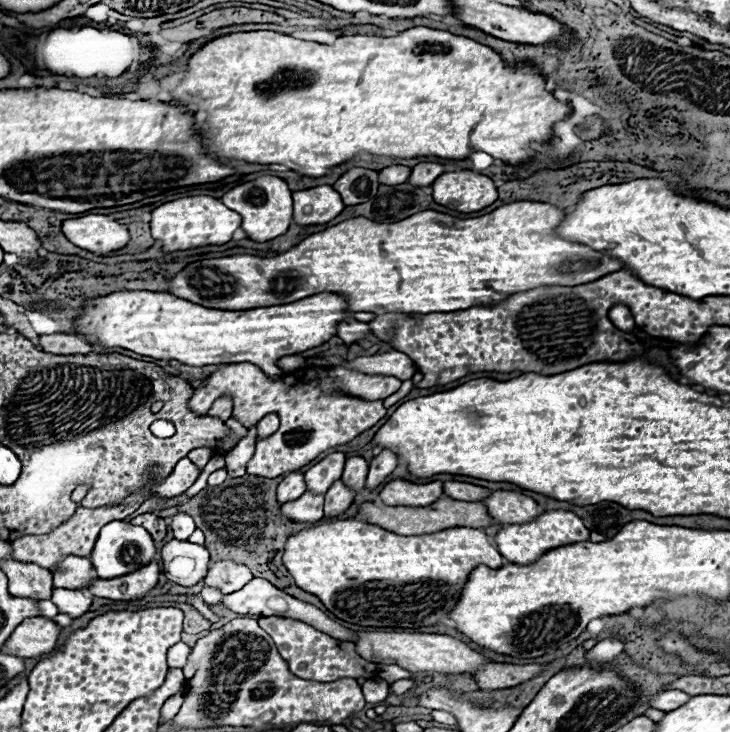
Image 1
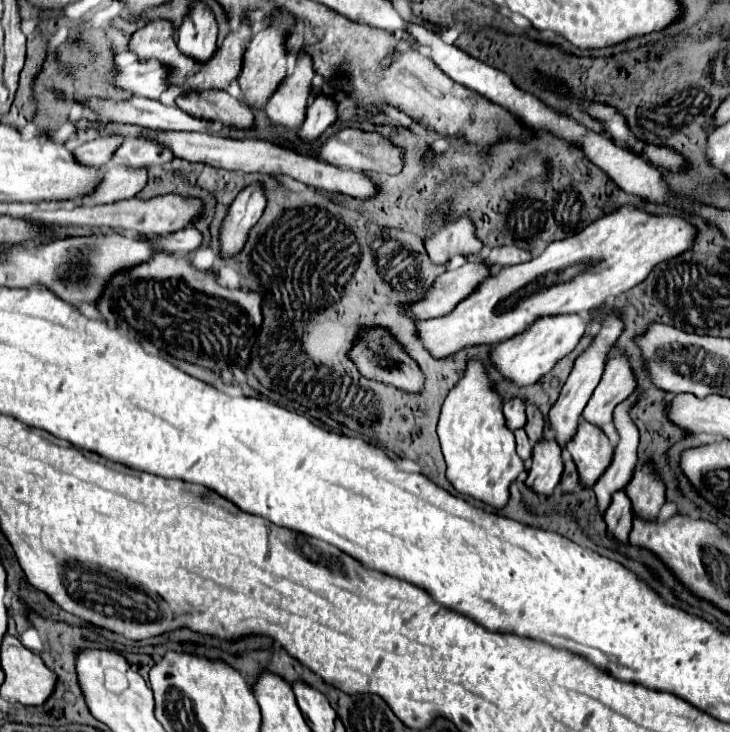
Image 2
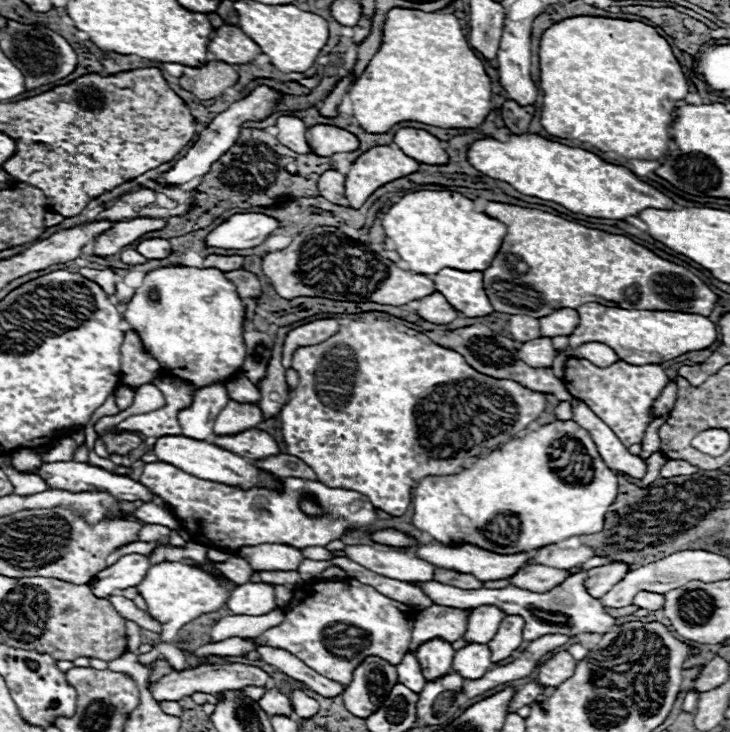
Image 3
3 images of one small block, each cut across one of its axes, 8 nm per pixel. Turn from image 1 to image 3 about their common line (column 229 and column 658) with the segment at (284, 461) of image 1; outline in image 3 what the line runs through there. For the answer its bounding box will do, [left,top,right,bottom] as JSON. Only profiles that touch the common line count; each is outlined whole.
[564,358,670,446]

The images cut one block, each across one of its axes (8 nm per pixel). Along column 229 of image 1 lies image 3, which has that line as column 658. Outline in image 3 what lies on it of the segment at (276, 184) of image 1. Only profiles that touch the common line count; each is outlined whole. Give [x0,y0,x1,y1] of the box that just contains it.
[466,134,674,220]

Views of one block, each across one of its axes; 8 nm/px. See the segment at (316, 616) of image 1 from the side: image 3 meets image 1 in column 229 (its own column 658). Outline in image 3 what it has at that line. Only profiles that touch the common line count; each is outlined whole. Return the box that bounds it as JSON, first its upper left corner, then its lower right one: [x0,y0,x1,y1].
[632,590,664,610]

